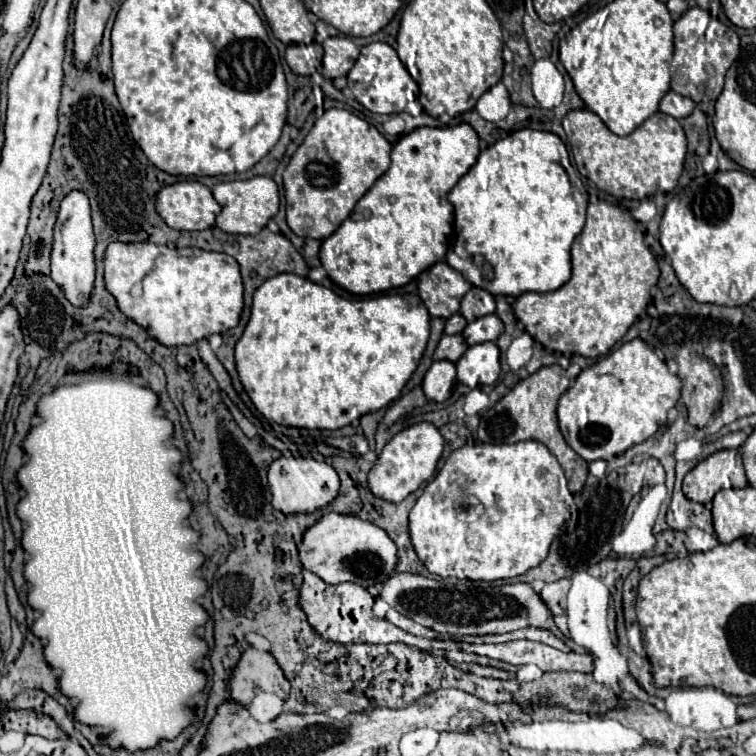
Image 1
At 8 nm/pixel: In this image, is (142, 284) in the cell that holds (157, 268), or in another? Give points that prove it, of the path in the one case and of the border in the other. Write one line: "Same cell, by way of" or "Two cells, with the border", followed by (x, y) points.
Same cell, by way of (152, 278)

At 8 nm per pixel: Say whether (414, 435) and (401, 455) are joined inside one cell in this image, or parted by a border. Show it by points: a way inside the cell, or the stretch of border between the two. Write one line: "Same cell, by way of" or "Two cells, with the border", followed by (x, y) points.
Same cell, by way of (409, 442), (398, 440), (398, 448)

